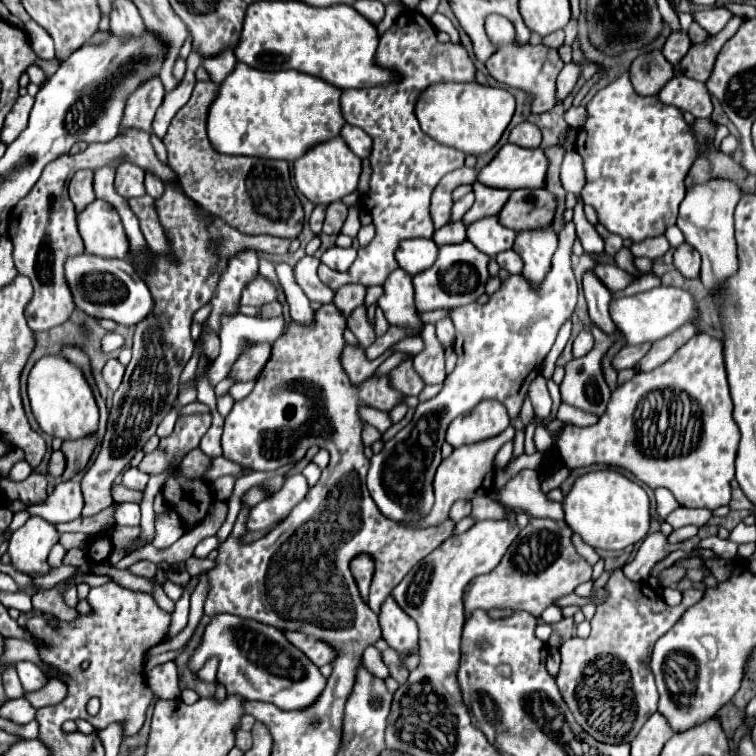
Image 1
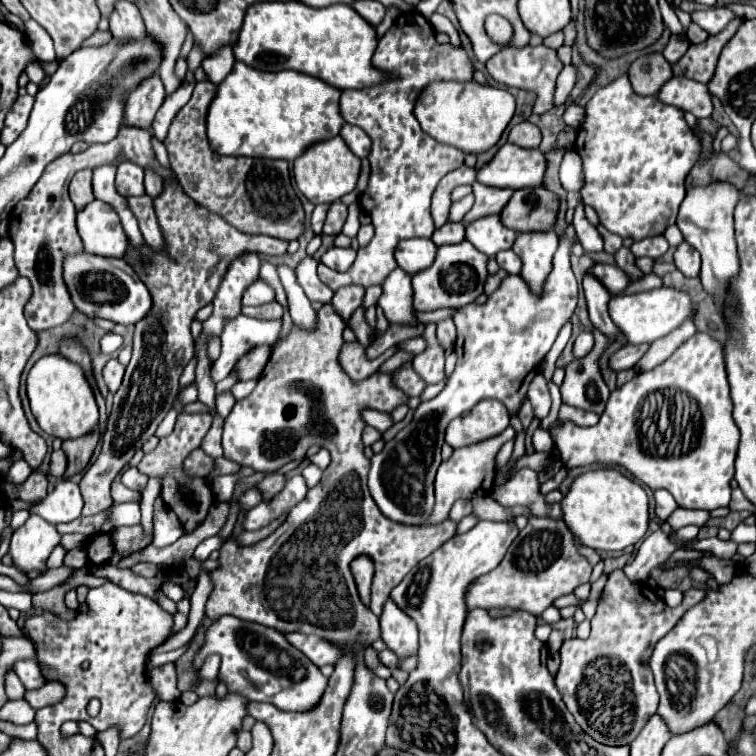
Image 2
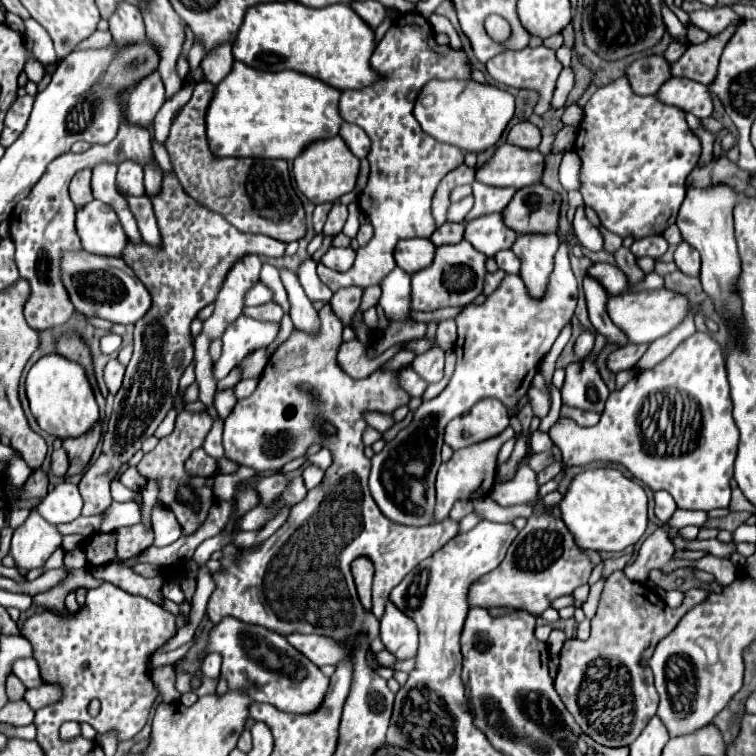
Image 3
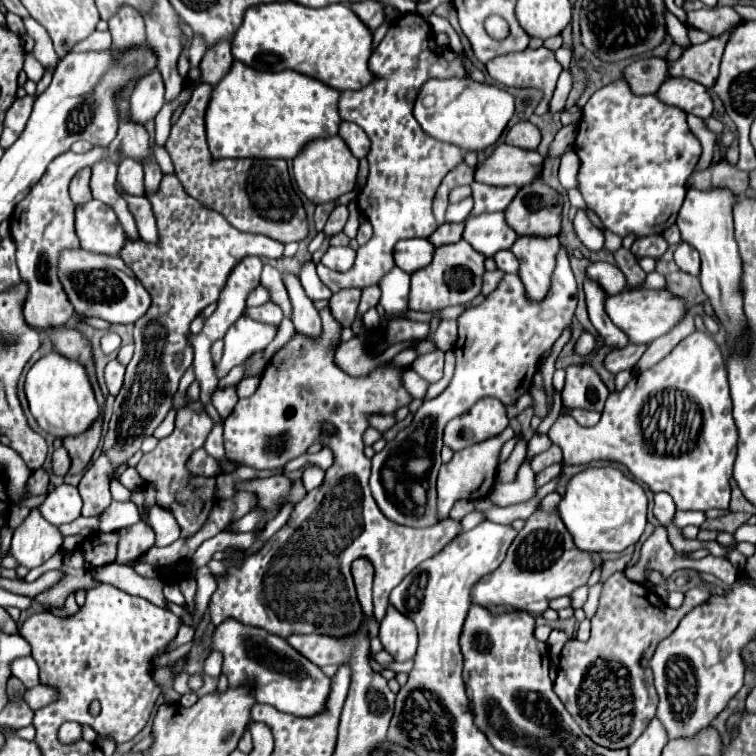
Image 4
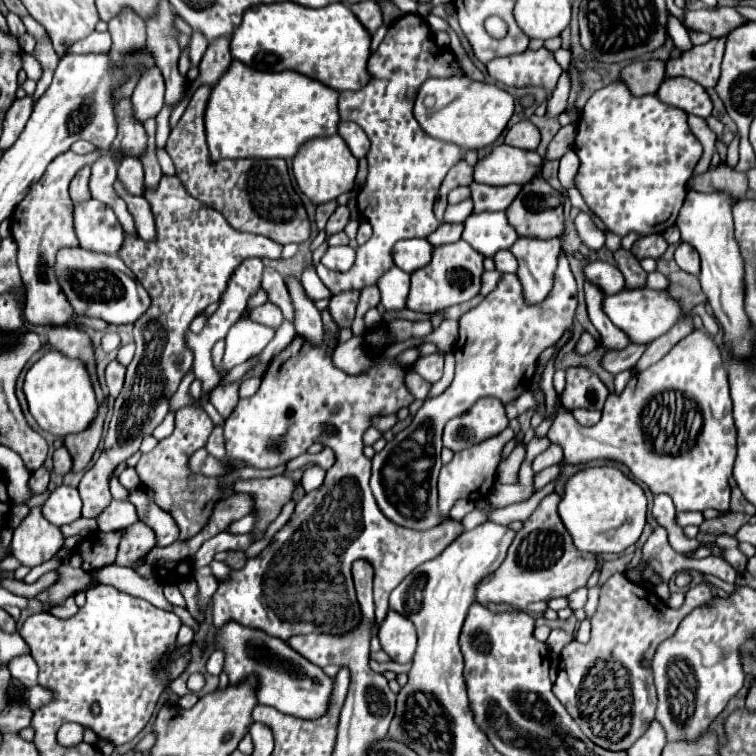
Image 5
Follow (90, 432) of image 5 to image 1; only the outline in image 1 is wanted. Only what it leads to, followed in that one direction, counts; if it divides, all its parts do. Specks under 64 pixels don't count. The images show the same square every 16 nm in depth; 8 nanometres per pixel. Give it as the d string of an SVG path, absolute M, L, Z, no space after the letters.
M88 436L84 440L62 442L62 452L66 456L66 470L60 476L60 480L70 480L70 478L82 474L88 466L88 460L94 452L94 446L96 446L96 436Z

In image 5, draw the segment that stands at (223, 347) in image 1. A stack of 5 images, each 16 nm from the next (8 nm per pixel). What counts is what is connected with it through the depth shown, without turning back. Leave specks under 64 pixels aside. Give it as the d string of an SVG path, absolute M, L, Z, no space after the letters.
M240 318L230 330L228 336L224 338L226 342L226 350L224 350L224 358L222 358L222 366L220 366L220 376L228 374L234 366L246 362L248 358L256 356L258 352L262 352L268 342L274 338L276 330L264 324L258 324L250 318Z

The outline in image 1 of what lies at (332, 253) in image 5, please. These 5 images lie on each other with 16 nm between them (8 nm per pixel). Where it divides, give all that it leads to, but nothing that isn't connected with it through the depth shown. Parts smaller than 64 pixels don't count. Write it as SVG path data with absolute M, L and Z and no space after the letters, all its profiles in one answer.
M334 246L334 248L326 250L324 256L322 256L322 262L328 268L338 270L338 272L348 270L354 260L356 260L356 250L354 248L340 248L340 246Z

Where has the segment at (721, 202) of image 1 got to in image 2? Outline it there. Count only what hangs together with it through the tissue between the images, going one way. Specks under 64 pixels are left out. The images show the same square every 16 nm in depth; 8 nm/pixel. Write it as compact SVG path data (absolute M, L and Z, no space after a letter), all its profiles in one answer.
M724 180L708 182L704 186L692 186L686 192L684 202L680 204L680 214L676 226L682 230L684 240L694 246L702 256L702 272L700 280L706 292L720 304L726 298L726 284L730 276L736 276L740 262L736 254L736 240L734 240L734 206L740 200L740 190Z

